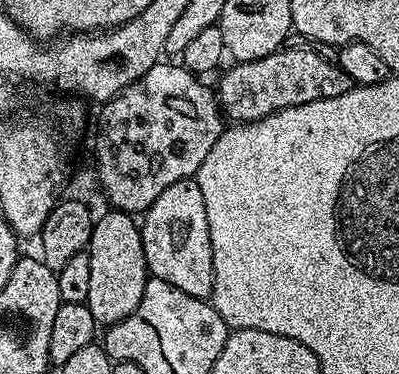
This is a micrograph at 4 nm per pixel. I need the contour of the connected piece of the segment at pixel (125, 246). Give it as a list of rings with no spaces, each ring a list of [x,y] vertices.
[[[108,212],[103,218],[99,217],[92,227],[89,246],[91,277],[86,303],[93,319],[103,327],[116,325],[133,312],[137,303],[141,303],[145,283],[149,280],[140,222],[126,212]]]

